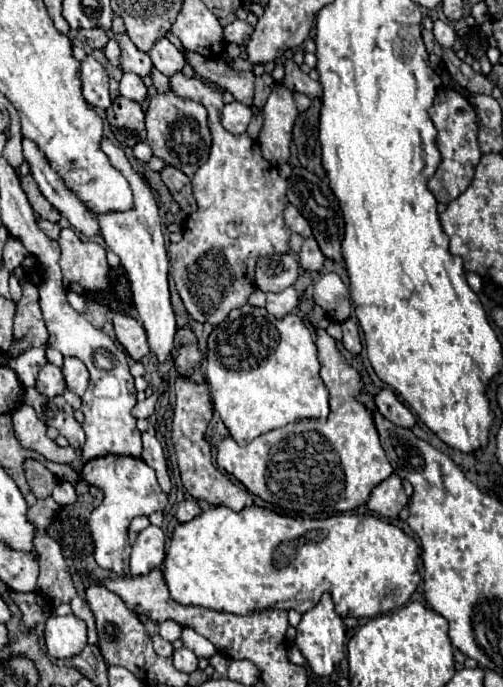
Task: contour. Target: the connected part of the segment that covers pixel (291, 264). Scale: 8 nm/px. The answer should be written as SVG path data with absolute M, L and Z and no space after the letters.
M271 254L257 262L255 284L263 292L281 292L295 284L299 264L293 254Z

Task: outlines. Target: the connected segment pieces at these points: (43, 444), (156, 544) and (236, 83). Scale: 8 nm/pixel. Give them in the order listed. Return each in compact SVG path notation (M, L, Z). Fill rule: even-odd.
M21 404L13 414L13 424L15 424L15 434L17 440L33 452L39 452L51 462L57 464L67 464L71 466L77 474L81 474L81 468L85 466L85 460L81 458L81 450L61 448L55 444L55 440L47 438L47 426L37 418L35 410L27 404Z
M149 526L139 532L131 552L131 576L145 576L165 560L165 532Z
M181 50L187 64L195 70L195 74L209 84L231 92L237 102L245 106L253 106L253 72L237 72L223 60L209 60L201 54L193 54L189 50Z

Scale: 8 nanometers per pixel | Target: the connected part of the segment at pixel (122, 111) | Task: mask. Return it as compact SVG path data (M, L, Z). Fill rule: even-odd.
M119 96L107 108L107 122L121 146L133 148L135 144L145 142L145 114L137 102Z

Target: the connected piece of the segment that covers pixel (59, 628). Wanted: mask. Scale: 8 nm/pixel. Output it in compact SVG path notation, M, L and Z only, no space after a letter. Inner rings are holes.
M51 616L45 626L47 652L53 658L71 658L79 654L87 644L85 622L69 616Z

